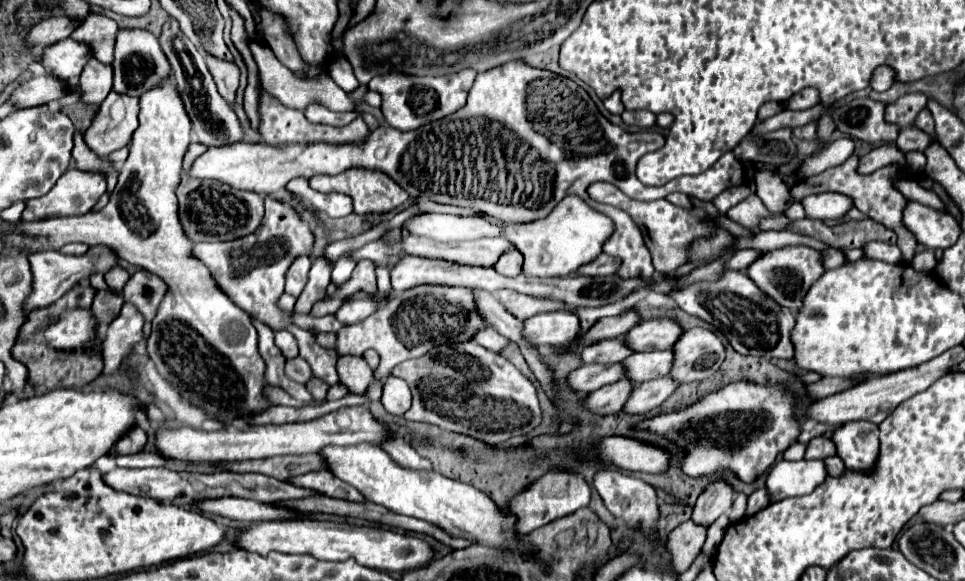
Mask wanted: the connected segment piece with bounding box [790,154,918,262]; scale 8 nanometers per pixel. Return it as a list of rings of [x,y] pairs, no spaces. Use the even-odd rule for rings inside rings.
[[[852,154],[846,162],[841,165],[828,168],[826,172],[818,174],[818,176],[812,176],[812,178],[806,178],[806,180],[800,180],[792,190],[792,198],[794,202],[800,202],[804,196],[810,196],[810,194],[820,194],[820,192],[839,192],[845,194],[854,200],[855,207],[868,214],[872,220],[878,220],[880,224],[892,228],[896,234],[898,234],[898,246],[900,250],[904,252],[904,258],[910,262],[914,258],[914,250],[916,250],[916,240],[912,240],[912,234],[908,230],[904,230],[904,224],[902,224],[902,210],[904,210],[904,204],[908,202],[894,186],[892,186],[892,180],[890,180],[890,174],[886,170],[878,170],[874,174],[868,174],[868,176],[860,176],[857,172],[858,162],[860,158],[857,158],[855,154]]]

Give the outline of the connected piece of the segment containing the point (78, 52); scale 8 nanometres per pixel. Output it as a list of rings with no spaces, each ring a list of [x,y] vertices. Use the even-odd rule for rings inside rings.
[[[66,38],[44,48],[42,64],[62,80],[78,80],[82,68],[92,56],[94,52],[86,42]]]

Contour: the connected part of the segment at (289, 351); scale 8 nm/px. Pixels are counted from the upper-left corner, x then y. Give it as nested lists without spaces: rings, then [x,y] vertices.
[[[276,332],[276,346],[282,350],[282,354],[287,359],[299,355],[299,349],[296,348],[296,338],[290,332]]]

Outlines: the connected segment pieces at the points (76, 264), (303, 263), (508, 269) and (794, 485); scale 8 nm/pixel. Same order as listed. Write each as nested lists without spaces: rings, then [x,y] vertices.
[[[92,246],[84,256],[64,256],[60,252],[42,252],[42,254],[28,256],[28,260],[30,260],[30,270],[32,270],[32,292],[22,304],[24,314],[30,314],[32,310],[38,310],[38,308],[52,306],[72,286],[88,280],[90,274],[94,274],[94,272],[106,274],[114,264],[118,264],[118,258],[114,256],[114,252],[104,246]]]
[[[298,256],[292,264],[290,264],[290,268],[288,268],[288,272],[286,272],[286,292],[288,294],[292,294],[294,298],[298,298],[300,296],[300,292],[304,290],[304,284],[308,282],[308,270],[310,270],[310,260],[308,260],[308,256]]]
[[[508,248],[500,258],[498,262],[494,264],[496,272],[504,274],[504,276],[518,276],[520,274],[520,264],[522,264],[522,256],[516,248]]]
[[[800,460],[776,462],[768,472],[768,492],[772,502],[780,502],[790,496],[810,494],[818,484],[828,478],[824,460]]]

